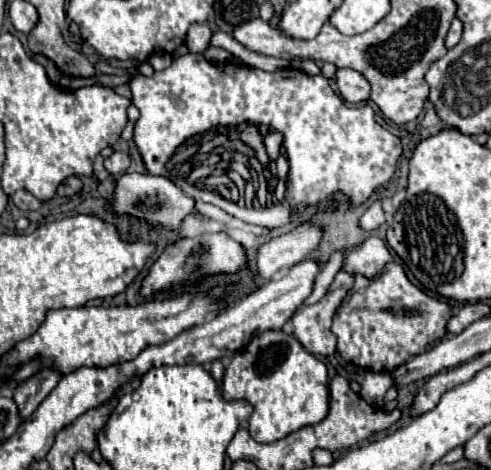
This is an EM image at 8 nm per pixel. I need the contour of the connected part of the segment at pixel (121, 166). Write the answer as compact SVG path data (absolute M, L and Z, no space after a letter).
M113 152L109 158L105 158L105 168L111 172L111 174L121 174L129 168L131 164L131 158L127 152Z

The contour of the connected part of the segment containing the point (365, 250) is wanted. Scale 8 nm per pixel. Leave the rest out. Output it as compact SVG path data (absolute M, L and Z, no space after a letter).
M371 236L361 244L361 248L357 248L355 252L351 252L347 256L343 270L361 272L367 278L371 278L371 276L379 274L389 260L391 260L391 252L389 252L387 244L381 238Z

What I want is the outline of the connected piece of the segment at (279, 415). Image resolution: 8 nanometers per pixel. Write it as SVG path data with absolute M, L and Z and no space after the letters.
M279 330L257 334L241 348L225 370L221 392L225 400L247 400L253 406L249 434L257 442L275 442L303 426L319 424L329 410L327 368L309 354L295 336Z

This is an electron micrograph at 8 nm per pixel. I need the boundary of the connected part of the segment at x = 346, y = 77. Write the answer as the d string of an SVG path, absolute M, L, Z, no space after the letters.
M337 70L337 88L341 92L341 96L347 100L347 102L353 102L353 104L359 104L359 102L367 102L369 96L371 96L371 86L369 82L365 80L363 74L359 74L357 70Z

